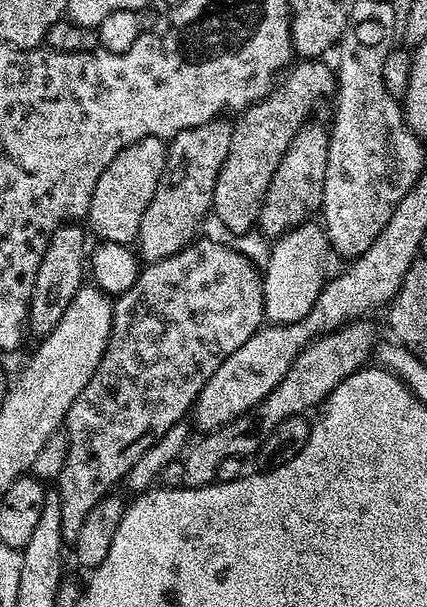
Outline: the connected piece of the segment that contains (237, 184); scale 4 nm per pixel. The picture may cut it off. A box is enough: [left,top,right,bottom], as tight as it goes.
[212,61,336,235]

